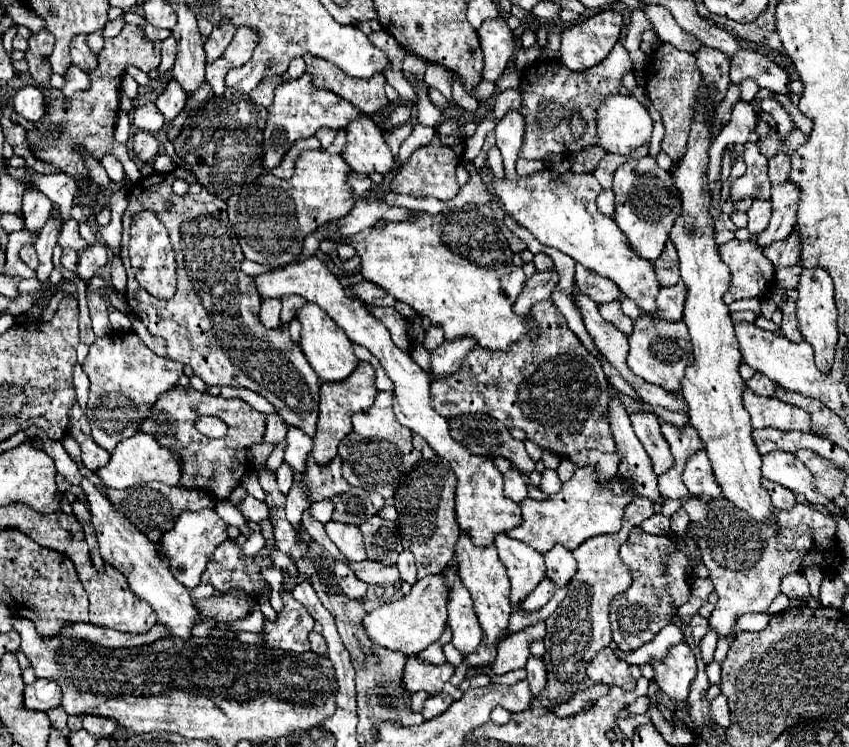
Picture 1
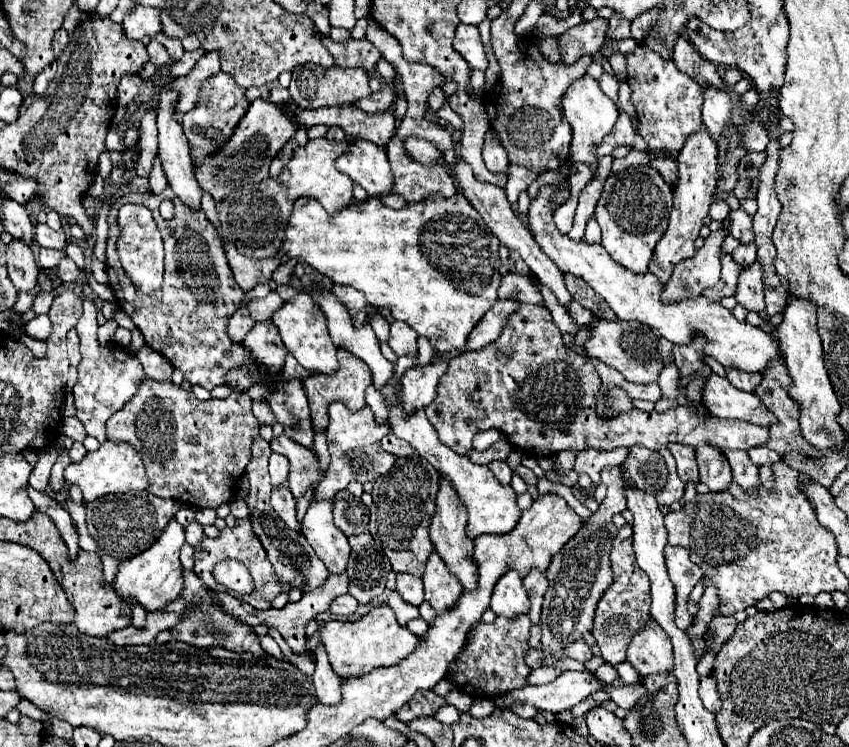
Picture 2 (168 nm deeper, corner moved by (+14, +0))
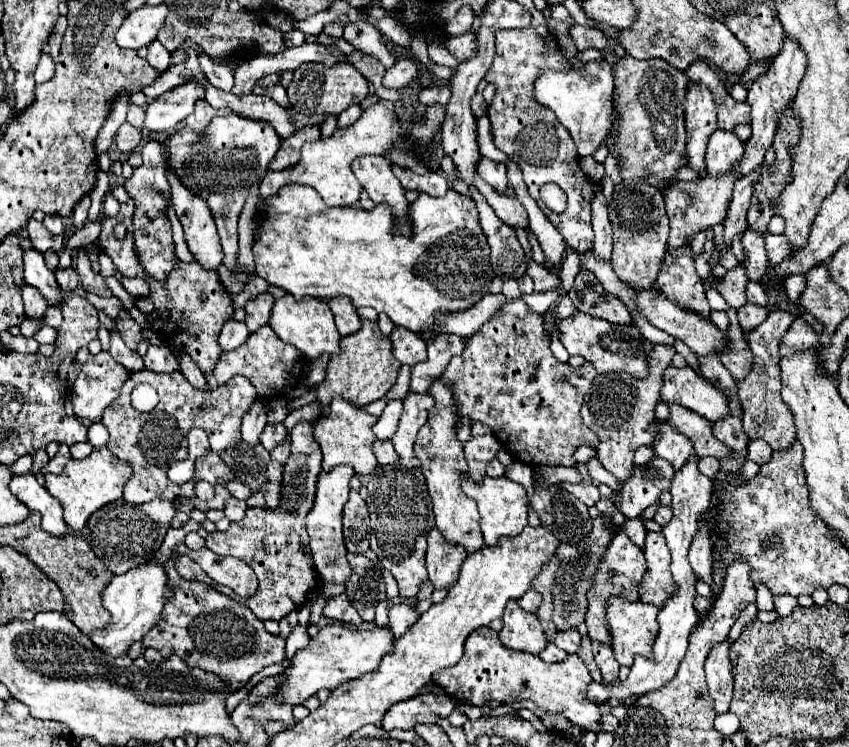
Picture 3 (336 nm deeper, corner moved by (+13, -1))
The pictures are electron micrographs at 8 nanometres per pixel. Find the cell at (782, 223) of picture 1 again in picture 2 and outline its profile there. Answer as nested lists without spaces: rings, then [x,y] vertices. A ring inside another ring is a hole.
[[[755,243],[737,247],[737,249],[731,253],[731,257],[733,257],[735,261],[739,261],[739,265],[741,265],[743,269],[745,269],[745,265],[753,265],[753,261],[757,259],[757,249],[755,249]]]

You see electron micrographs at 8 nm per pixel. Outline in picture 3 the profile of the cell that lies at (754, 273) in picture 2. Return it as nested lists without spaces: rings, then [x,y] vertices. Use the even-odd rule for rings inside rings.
[[[752,302],[738,308],[738,322],[740,322],[744,334],[750,332],[752,328],[756,328],[758,324],[762,324],[766,316],[768,316],[768,308],[752,304]]]

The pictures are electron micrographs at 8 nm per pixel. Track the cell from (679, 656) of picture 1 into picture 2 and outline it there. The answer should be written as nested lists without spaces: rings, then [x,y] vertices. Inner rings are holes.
[[[653,619],[633,635],[627,647],[627,661],[641,677],[673,669],[671,641]]]

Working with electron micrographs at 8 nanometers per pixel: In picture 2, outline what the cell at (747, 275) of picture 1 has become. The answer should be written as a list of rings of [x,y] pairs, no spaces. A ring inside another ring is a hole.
[[[721,253],[721,263],[723,263],[723,269],[721,269],[721,281],[711,287],[711,289],[705,289],[703,295],[709,299],[709,301],[715,301],[719,303],[723,297],[727,295],[735,295],[735,287],[737,287],[737,277],[741,273],[741,267],[731,259],[729,253]]]

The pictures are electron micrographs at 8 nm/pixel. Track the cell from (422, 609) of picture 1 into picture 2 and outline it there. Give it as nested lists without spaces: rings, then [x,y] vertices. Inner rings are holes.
[[[389,605],[373,607],[365,617],[359,621],[327,621],[313,637],[309,637],[309,649],[307,655],[315,661],[315,649],[317,645],[323,645],[329,657],[329,663],[333,671],[339,677],[357,677],[367,675],[369,671],[377,667],[389,667],[405,659],[413,649],[417,647],[419,639],[415,633],[411,633],[405,625],[399,625],[395,619],[395,613]]]

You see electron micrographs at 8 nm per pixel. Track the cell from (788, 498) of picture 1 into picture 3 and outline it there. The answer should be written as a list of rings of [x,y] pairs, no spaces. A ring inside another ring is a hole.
[[[668,404],[668,410],[668,424],[694,444],[698,456],[714,456],[718,460],[732,456],[732,450],[712,434],[712,422],[678,404]]]

